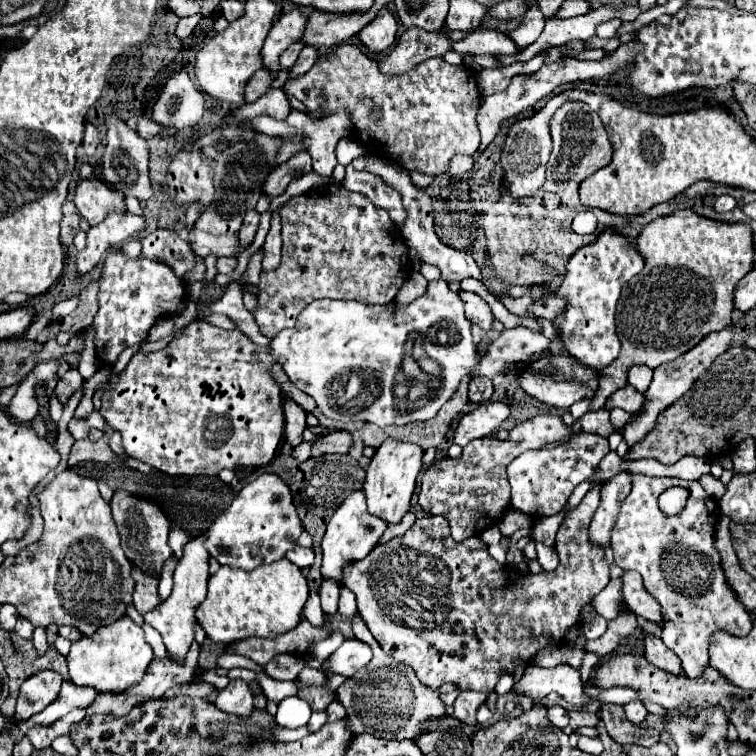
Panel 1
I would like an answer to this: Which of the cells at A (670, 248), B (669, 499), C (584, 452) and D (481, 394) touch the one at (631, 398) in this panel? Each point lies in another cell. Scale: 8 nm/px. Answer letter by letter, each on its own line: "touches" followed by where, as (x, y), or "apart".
A: touches (612, 393)
B: apart
C: apart
D: apart

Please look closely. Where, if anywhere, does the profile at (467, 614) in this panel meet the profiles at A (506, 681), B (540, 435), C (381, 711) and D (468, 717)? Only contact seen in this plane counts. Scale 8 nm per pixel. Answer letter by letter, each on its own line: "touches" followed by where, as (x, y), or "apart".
A: touches (500, 676)
B: touches (450, 531)
C: touches (394, 657)
D: touches (474, 690)

